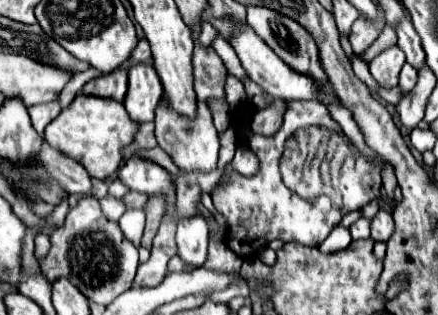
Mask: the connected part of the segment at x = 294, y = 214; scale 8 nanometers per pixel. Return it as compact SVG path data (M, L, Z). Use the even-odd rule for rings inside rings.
M293 101L291 109L287 109L285 113L285 123L283 127L275 133L275 135L257 135L249 129L251 123L251 115L255 113L255 107L251 103L245 103L243 109L239 113L235 113L233 123L237 123L235 131L237 131L237 139L255 153L255 157L259 159L259 169L255 175L245 177L237 171L231 171L227 175L225 181L219 181L215 185L215 191L211 191L211 199L215 205L215 211L221 213L227 221L227 237L225 243L227 247L243 257L243 245L253 245L259 247L259 243L269 243L273 239L281 239L281 241L297 241L303 243L307 247L315 247L321 245L323 239L327 237L327 233L331 233L331 229L335 225L339 225L339 221L343 219L343 215L347 211L353 209L361 209L363 205L367 205L369 201L373 201L375 197L379 197L381 191L381 171L375 163L367 161L367 157L363 153L355 153L357 165L355 171L361 179L363 185L363 195L355 201L355 205L345 205L343 209L331 207L331 199L329 197L319 197L315 203L301 199L297 193L293 193L291 189L285 187L281 173L279 173L279 159L283 153L283 143L289 135L293 135L297 129L307 127L307 125L321 125L333 131L341 131L341 127L335 123L335 119L331 117L329 109L325 105L319 105L317 101Z

